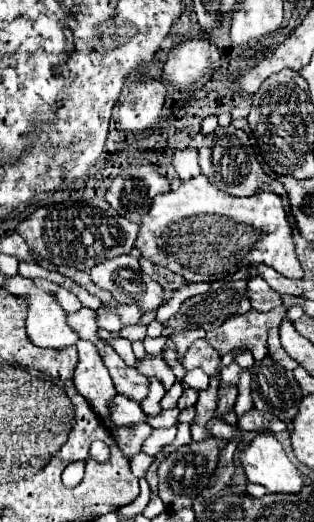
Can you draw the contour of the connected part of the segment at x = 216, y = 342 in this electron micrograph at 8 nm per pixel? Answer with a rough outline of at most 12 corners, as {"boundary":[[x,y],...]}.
{"boundary":[[286,306],[248,312],[206,332],[226,354],[242,348],[256,361],[268,353],[270,326],[280,326]]}

